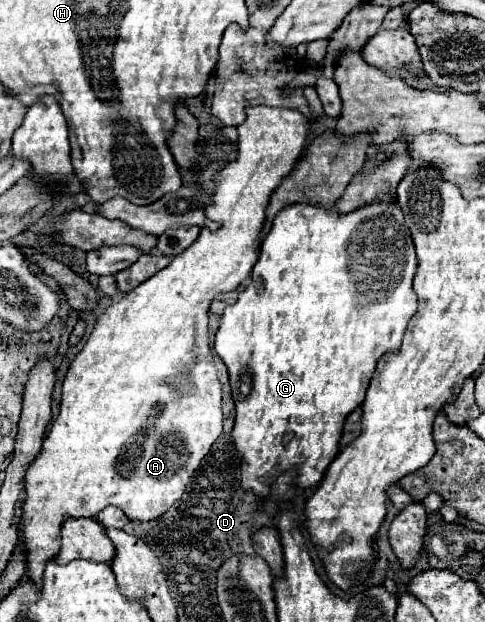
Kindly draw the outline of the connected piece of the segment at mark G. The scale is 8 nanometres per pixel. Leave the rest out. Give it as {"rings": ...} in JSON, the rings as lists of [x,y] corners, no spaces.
{"rings":[[[293,204],[289,208],[283,208],[277,218],[273,220],[271,232],[265,236],[261,244],[261,254],[257,264],[251,272],[251,284],[245,288],[245,292],[239,294],[237,304],[227,306],[225,314],[221,318],[221,326],[215,334],[215,352],[221,356],[229,370],[229,380],[233,388],[233,400],[235,400],[235,426],[231,430],[231,442],[241,452],[241,486],[245,492],[253,492],[257,500],[265,500],[269,496],[269,488],[275,482],[275,478],[285,470],[297,470],[295,486],[299,488],[313,488],[321,482],[327,466],[333,462],[333,458],[339,452],[339,440],[343,432],[345,418],[363,404],[365,392],[369,388],[369,382],[373,378],[373,372],[387,352],[399,352],[401,338],[405,332],[405,326],[409,318],[417,310],[417,296],[413,292],[413,276],[417,270],[417,256],[415,246],[411,240],[411,232],[405,226],[403,212],[397,204],[367,204],[355,212],[349,212],[345,216],[339,216],[335,208],[321,208],[321,206],[309,206],[309,204]]]}

